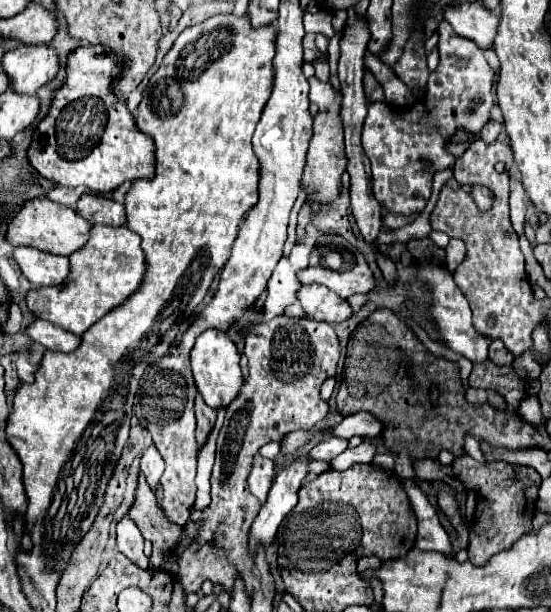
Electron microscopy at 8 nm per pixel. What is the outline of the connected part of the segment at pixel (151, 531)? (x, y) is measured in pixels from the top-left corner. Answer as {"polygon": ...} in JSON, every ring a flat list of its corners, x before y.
{"polygon":[[140,475,140,479,138,479,136,499,134,499,134,505,130,507,128,515,140,527,144,539,152,541,150,569,162,569,166,551,170,551,178,543,182,529,178,525,174,525,170,519,166,519,166,515,162,513,160,501,156,497,156,491,146,483,144,475]]}

